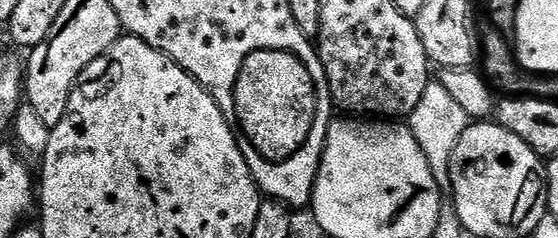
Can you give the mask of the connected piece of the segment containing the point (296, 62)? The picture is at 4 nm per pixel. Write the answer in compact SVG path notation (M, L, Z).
M256 54L256 56L244 56L242 62L240 62L240 68L236 72L236 78L234 78L234 84L232 84L232 114L234 114L234 120L230 122L238 122L238 126L233 126L232 133L237 142L242 142L242 147L240 148L250 148L250 152L254 152L256 156L260 156L266 164L270 166L278 166L278 164L292 164L296 160L296 156L310 144L312 136L316 134L316 120L318 120L318 108L320 108L320 102L322 102L322 96L320 96L320 88L318 88L318 82L316 82L316 76L312 74L312 70L308 68L308 62L306 58L302 58L300 54Z

